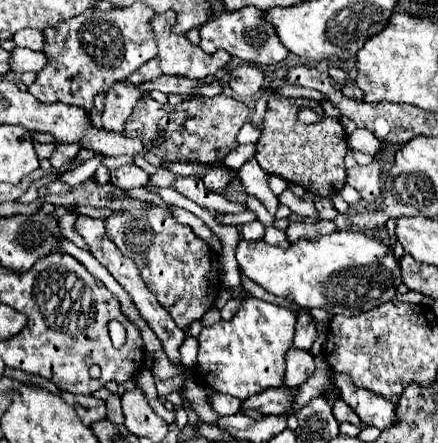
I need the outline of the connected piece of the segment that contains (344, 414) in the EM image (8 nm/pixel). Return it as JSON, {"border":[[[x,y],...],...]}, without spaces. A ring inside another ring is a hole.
{"border":[[[336,399],[336,401],[334,401],[334,405],[332,405],[332,413],[334,413],[334,417],[336,417],[338,423],[348,421],[348,423],[352,423],[352,425],[362,425],[362,421],[358,419],[358,415],[352,413],[352,407],[346,405],[342,399]]]}

